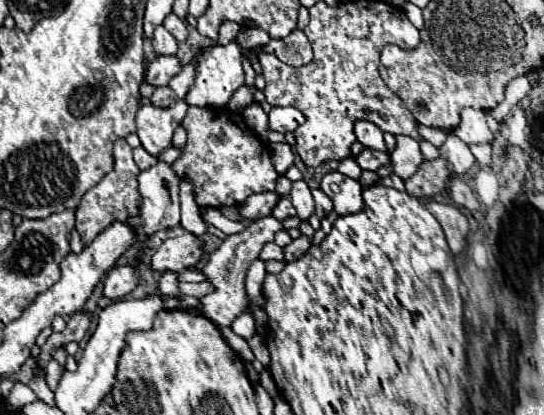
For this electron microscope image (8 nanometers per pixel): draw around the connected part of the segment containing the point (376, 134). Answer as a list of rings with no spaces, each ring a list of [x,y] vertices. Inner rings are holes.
[[[358,120],[356,126],[354,126],[354,130],[356,130],[358,142],[360,142],[364,148],[386,152],[386,144],[384,144],[384,138],[382,138],[382,130],[380,130],[376,124],[366,122],[366,120]]]

